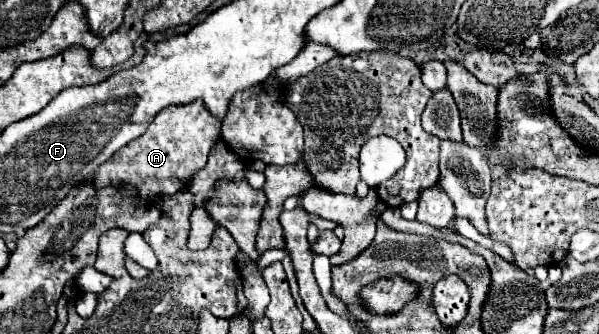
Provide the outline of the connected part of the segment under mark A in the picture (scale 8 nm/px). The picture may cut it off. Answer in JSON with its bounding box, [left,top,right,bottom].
[94,102,220,206]

